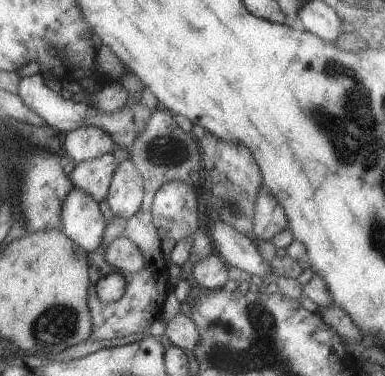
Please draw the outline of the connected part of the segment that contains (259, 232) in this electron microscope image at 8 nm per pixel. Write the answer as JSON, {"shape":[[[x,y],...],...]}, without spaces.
{"shape":[[[262,185],[259,187],[259,195],[255,199],[253,238],[267,241],[285,228],[287,228],[287,218],[281,205],[269,195],[269,192]]]}

